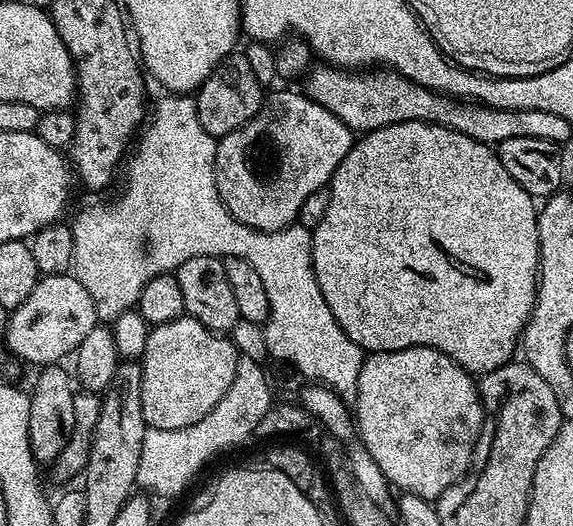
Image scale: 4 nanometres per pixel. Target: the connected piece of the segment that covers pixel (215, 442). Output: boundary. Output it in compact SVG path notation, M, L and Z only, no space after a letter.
M214 409L203 421L195 421L190 427L146 430L136 486L150 496L179 494L204 469L208 459L215 458L228 447L242 446L246 442L245 431L253 435L249 423L229 423L229 415L217 415Z

